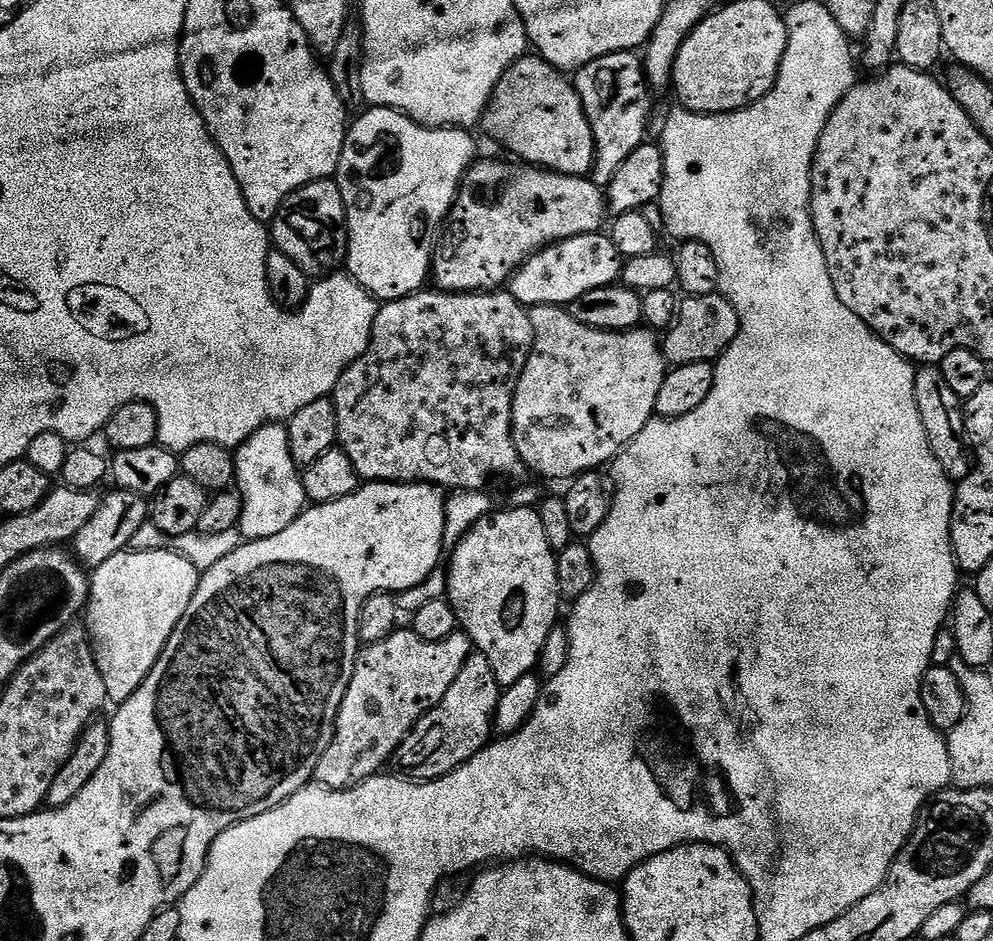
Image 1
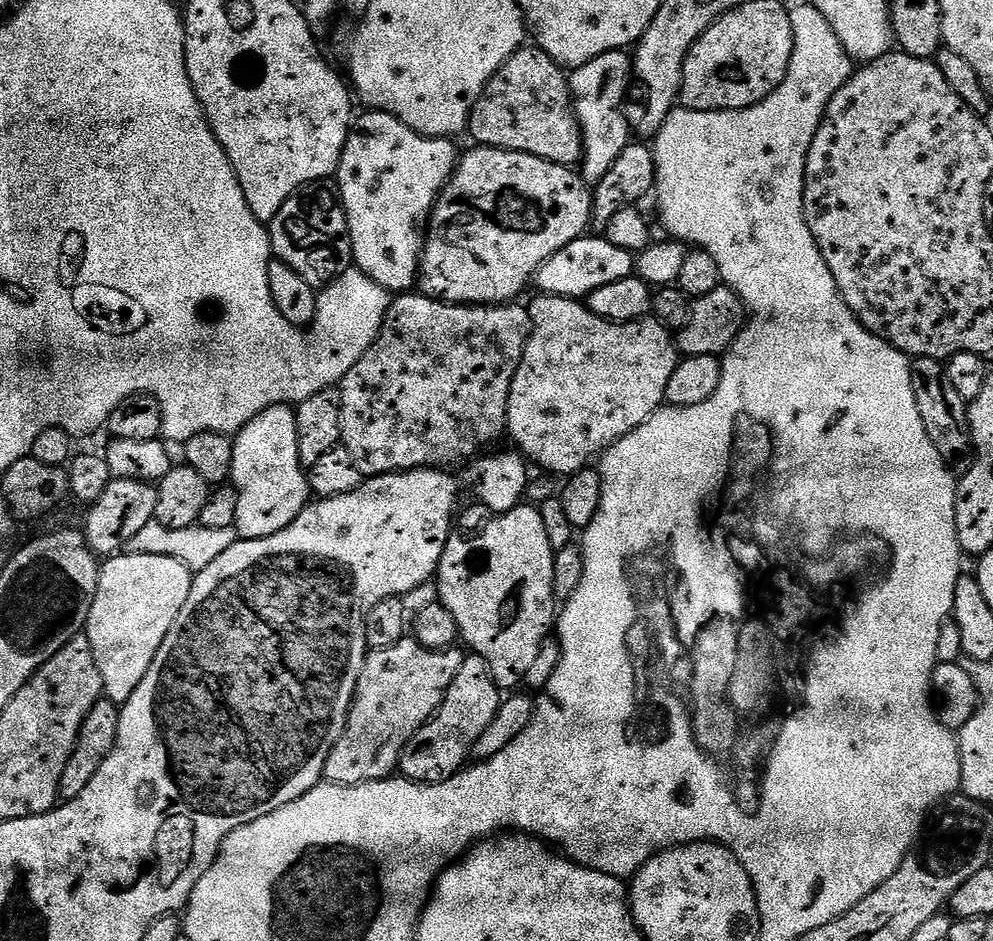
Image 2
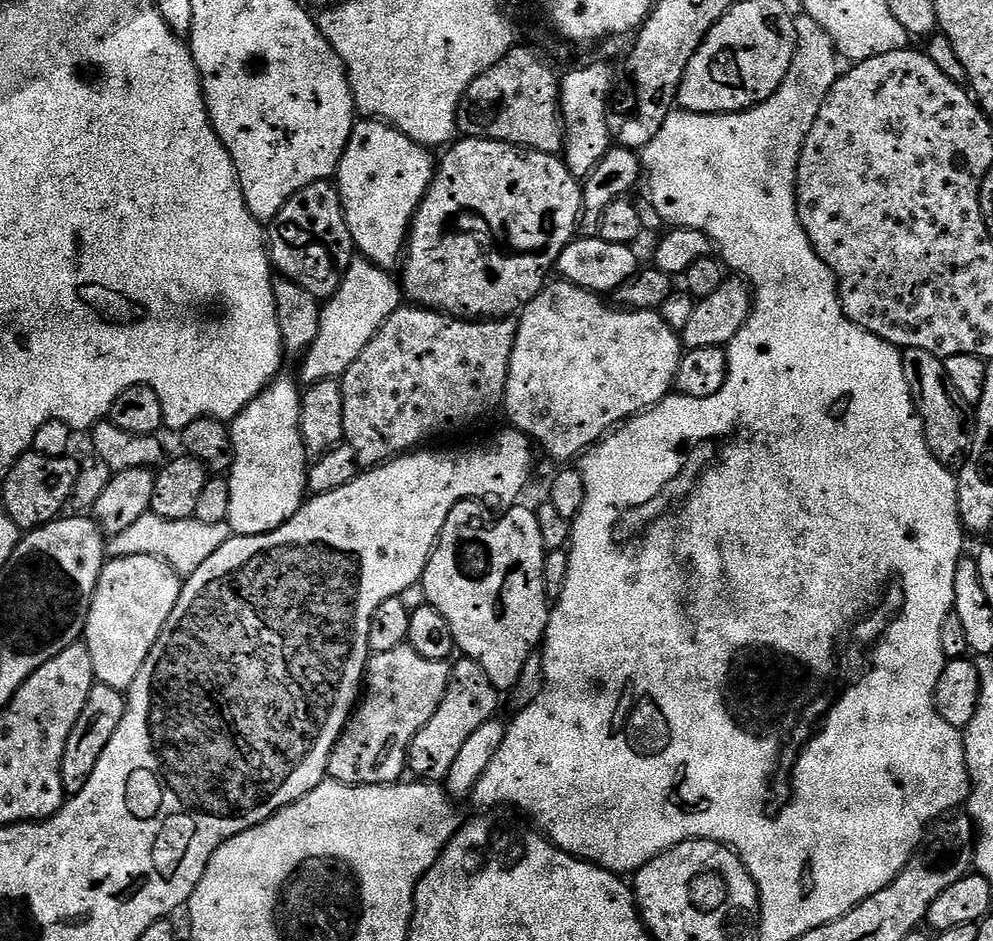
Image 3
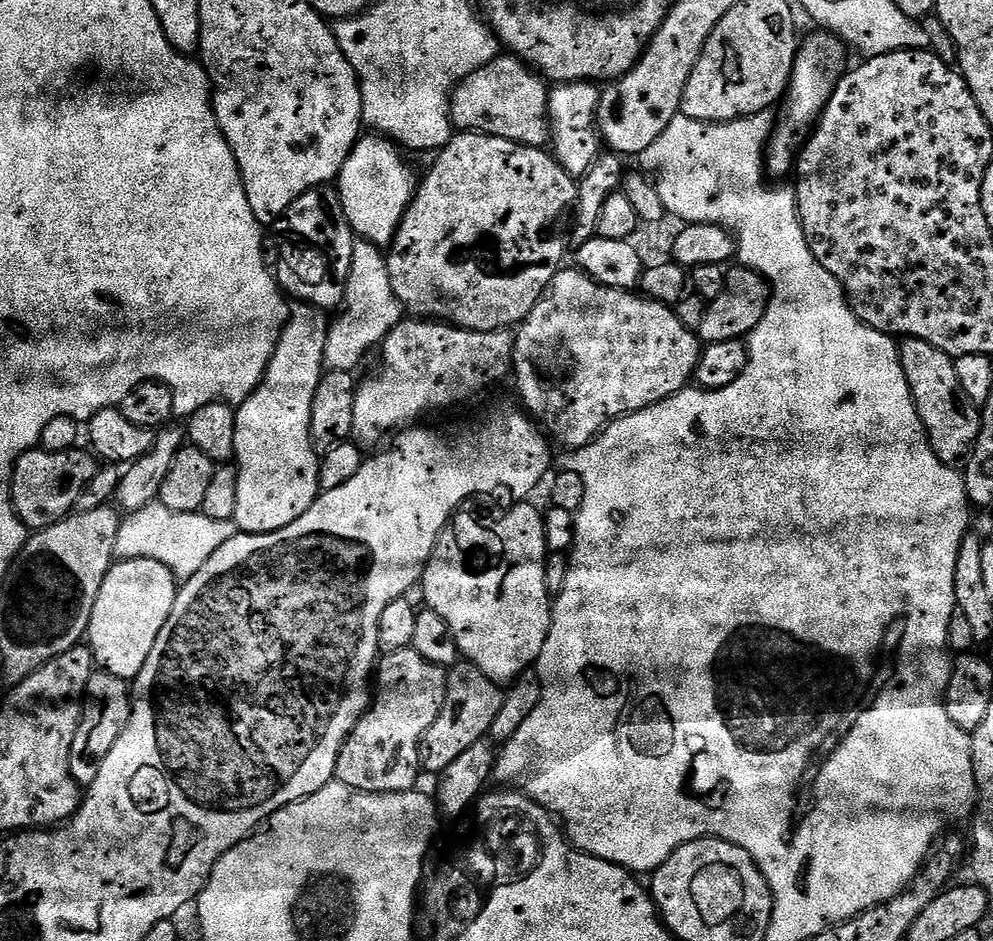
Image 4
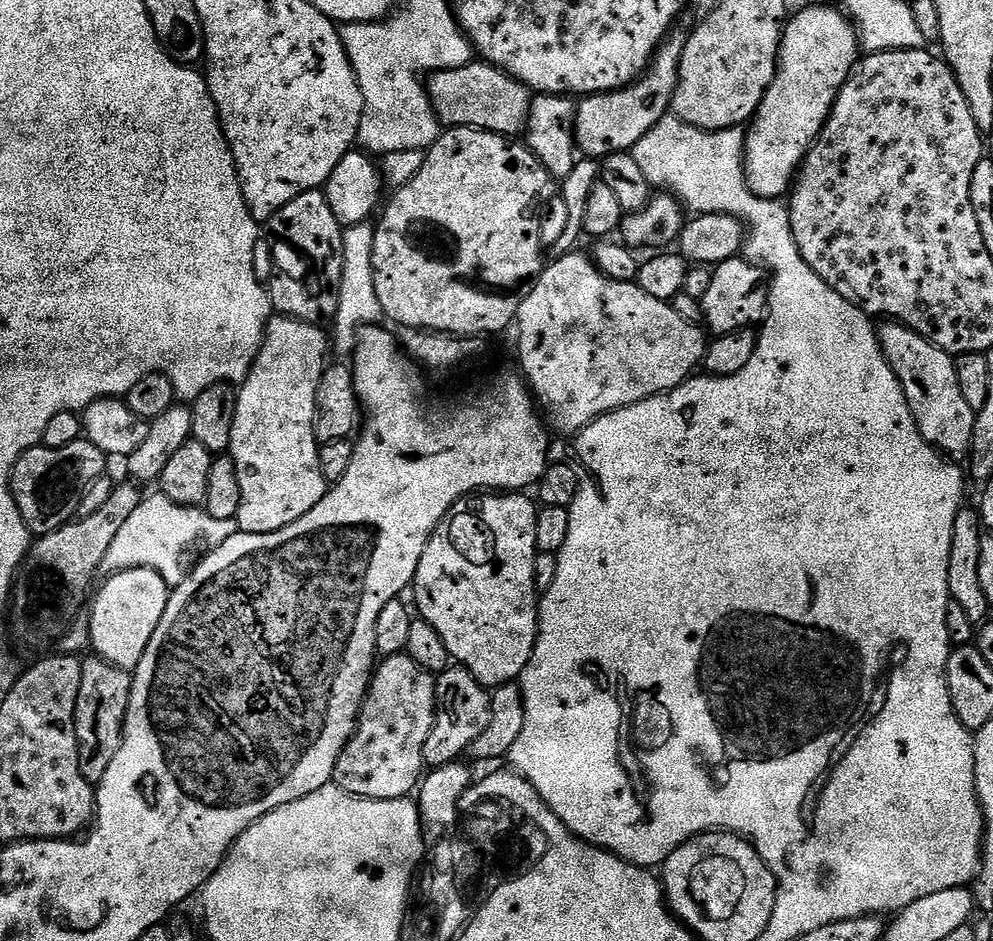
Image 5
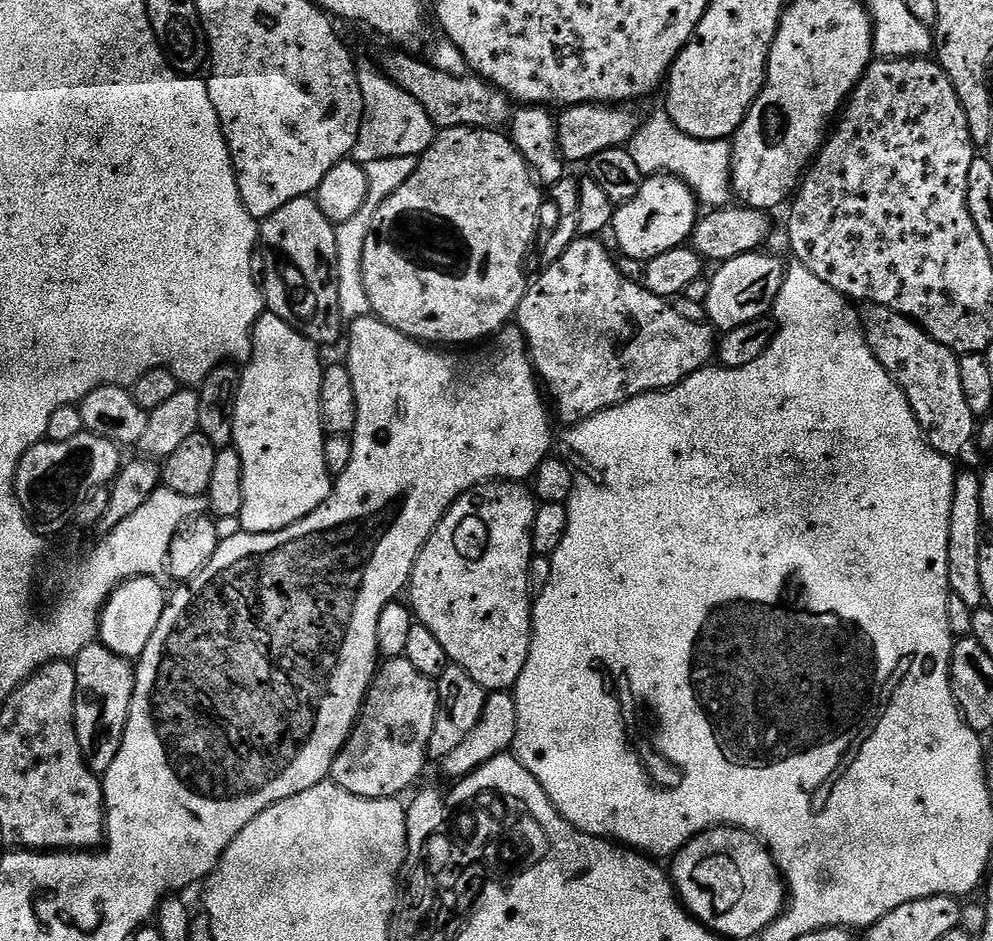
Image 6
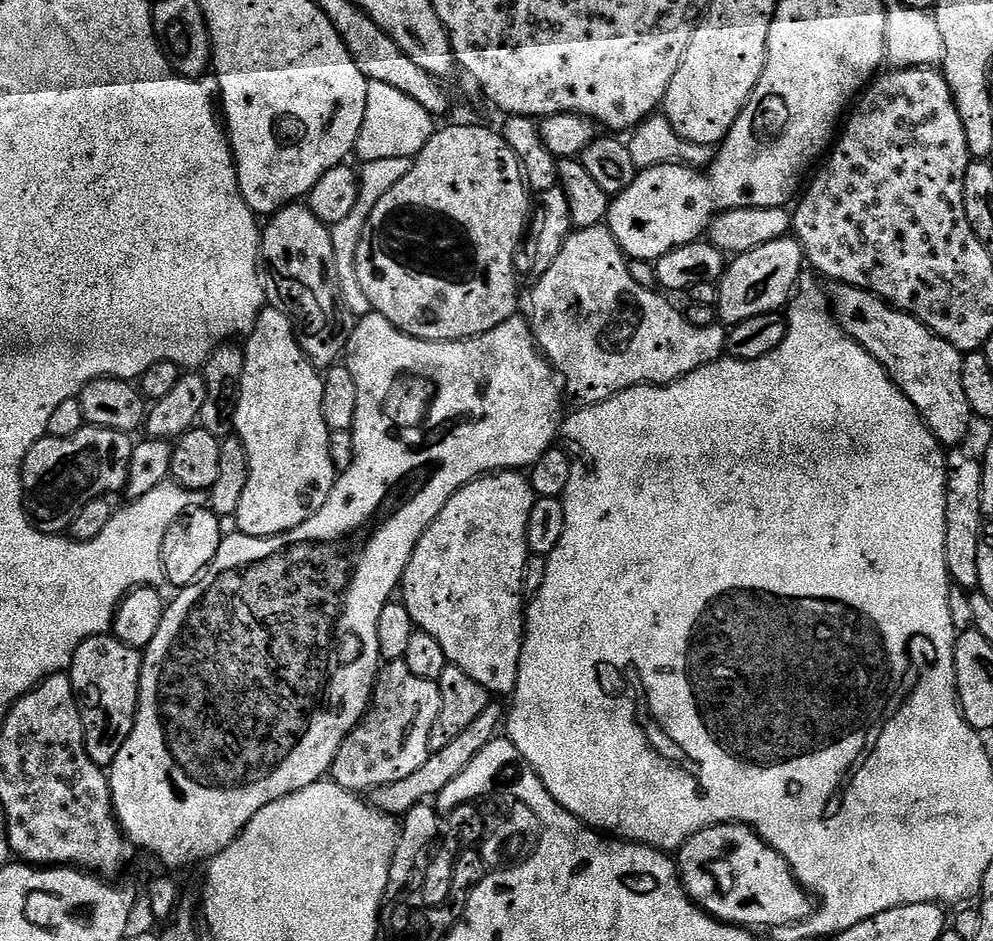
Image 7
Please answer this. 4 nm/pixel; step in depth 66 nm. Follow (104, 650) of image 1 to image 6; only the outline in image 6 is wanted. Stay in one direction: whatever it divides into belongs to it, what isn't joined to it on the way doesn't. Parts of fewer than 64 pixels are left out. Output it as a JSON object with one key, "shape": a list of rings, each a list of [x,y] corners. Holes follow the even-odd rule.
{"shape":[[[139,576],[119,584],[105,602],[100,615],[99,643],[127,660],[139,660],[142,650],[146,650],[146,642],[150,642],[154,630],[158,630],[158,618],[162,618],[164,613],[166,592],[164,596],[164,588],[160,583],[157,577]]]}

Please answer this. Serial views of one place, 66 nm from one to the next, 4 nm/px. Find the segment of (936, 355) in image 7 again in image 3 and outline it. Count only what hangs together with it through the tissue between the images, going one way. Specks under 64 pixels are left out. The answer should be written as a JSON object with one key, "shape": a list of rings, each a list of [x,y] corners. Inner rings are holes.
{"shape":[[[905,348],[902,352],[906,382],[916,401],[916,410],[924,421],[924,433],[932,452],[948,468],[959,470],[964,467],[976,441],[974,431],[974,412],[967,402],[954,390],[954,382],[948,380],[944,369],[944,360],[926,350]]]}

